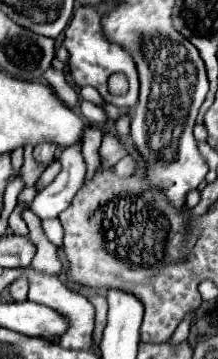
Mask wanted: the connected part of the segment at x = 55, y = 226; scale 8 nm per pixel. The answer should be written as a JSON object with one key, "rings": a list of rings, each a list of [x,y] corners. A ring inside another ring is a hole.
{"rings":[[[55,218],[55,220],[43,220],[43,232],[45,232],[45,236],[53,242],[53,244],[57,244],[57,246],[61,246],[61,242],[63,242],[63,228],[59,226],[59,220]]]}

